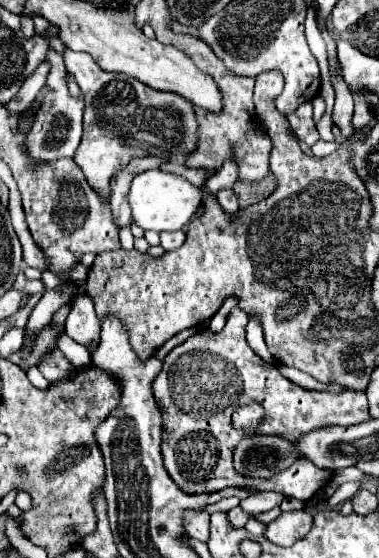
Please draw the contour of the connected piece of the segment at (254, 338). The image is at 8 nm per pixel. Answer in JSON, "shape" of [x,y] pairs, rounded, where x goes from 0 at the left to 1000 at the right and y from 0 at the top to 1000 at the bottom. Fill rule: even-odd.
{"shape":[[[660,566],[660,577],[654,577],[654,584],[649,584],[649,606],[654,606],[660,624],[665,624],[665,627],[670,627],[670,631],[697,645],[697,649],[723,652],[718,634],[707,631],[707,624],[702,624],[702,616],[697,616],[691,584],[686,584],[686,577],[681,577],[675,570],[665,570],[665,566]]]}

